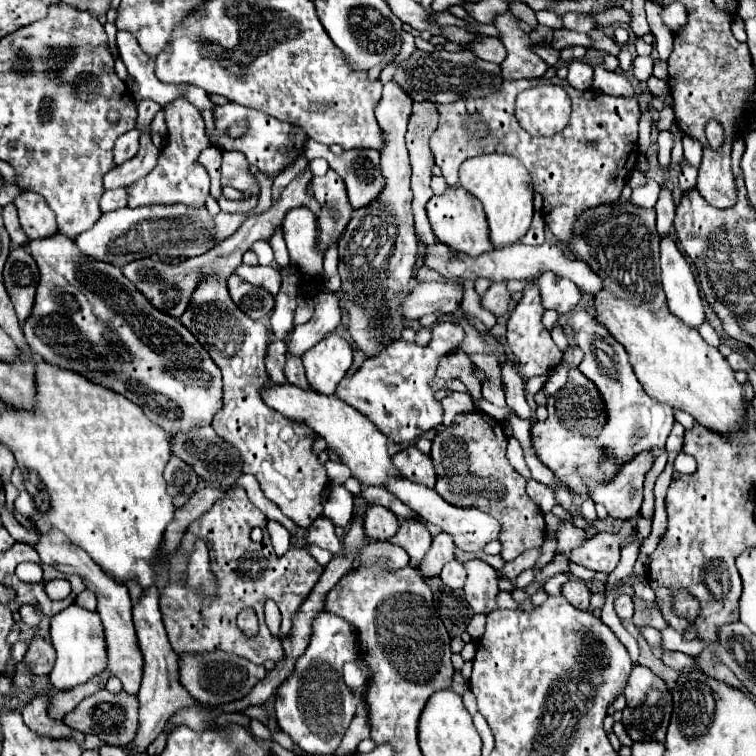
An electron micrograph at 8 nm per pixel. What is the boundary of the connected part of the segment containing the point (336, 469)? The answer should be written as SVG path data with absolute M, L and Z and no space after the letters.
M328 460L325 463L328 481L332 485L343 485L343 483L351 476L350 469L342 462L334 462Z

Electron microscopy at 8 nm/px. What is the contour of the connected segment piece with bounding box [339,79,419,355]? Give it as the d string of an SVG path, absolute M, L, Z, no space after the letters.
M393 79L383 85L381 101L375 109L375 117L385 133L385 149L381 151L381 169L387 177L387 187L381 197L361 211L353 211L353 217L339 239L339 275L343 293L343 311L349 317L347 333L355 347L363 355L379 355L399 335L393 327L393 311L417 285L417 237L413 229L411 213L411 189L409 189L409 153L405 149L407 119L411 113L411 97Z

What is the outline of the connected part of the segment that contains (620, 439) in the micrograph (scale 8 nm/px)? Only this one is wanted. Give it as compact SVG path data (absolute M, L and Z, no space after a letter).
M575 309L571 313L571 333L573 343L583 351L583 361L579 365L579 371L589 377L599 393L603 395L603 401L607 405L609 421L599 433L599 447L611 451L617 459L629 459L635 453L641 451L653 451L661 453L665 449L665 439L673 427L673 409L665 403L659 403L651 399L641 383L637 381L629 353L615 341L605 325L601 325L595 315L589 315L583 309Z

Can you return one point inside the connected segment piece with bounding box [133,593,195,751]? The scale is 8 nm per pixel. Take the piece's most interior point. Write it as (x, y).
(161, 694)

